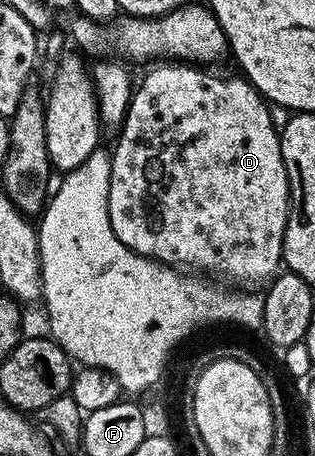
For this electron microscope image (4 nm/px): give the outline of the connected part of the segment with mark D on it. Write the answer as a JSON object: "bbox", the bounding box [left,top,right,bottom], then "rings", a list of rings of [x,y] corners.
{"bbox":[108,61,290,280],"rings":[[[166,61],[151,67],[154,68],[143,77],[142,84],[139,87],[137,84],[136,90],[131,94],[130,107],[120,124],[122,136],[110,155],[108,213],[116,237],[120,237],[123,245],[137,255],[146,255],[159,263],[183,265],[182,263],[194,263],[197,259],[203,259],[212,270],[223,271],[226,275],[234,275],[238,270],[242,270],[250,279],[269,280],[282,263],[282,238],[286,228],[286,214],[290,212],[290,186],[284,169],[282,141],[279,128],[274,128],[274,119],[269,111],[271,108],[245,78],[239,77],[231,83],[225,83],[214,75],[205,75],[202,69],[186,61]]]}

